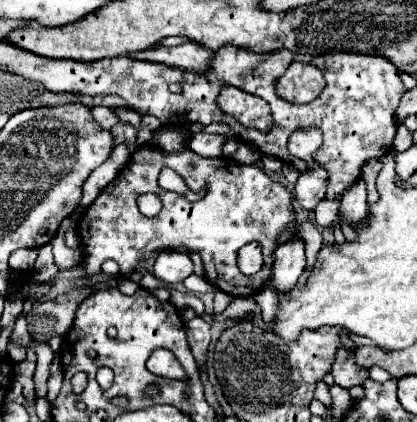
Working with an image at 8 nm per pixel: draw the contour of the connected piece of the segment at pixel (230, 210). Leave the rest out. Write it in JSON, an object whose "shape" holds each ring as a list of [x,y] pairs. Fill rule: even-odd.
{"shape":[[[151,144],[141,146],[117,174],[115,182],[101,190],[99,198],[77,224],[83,250],[89,250],[83,268],[87,274],[97,274],[101,272],[101,264],[111,258],[119,264],[121,274],[127,274],[135,270],[141,258],[145,260],[155,252],[159,254],[167,248],[183,246],[201,254],[205,278],[215,288],[231,296],[253,296],[261,290],[267,274],[271,272],[277,236],[287,222],[293,220],[293,214],[291,192],[283,184],[271,180],[255,164],[237,164],[229,158],[203,158],[189,148],[167,154]],[[163,168],[173,168],[181,174],[191,192],[199,192],[203,184],[209,186],[209,192],[201,200],[191,202],[183,194],[161,190],[157,176]],[[147,192],[155,192],[163,200],[163,210],[153,220],[145,218],[137,208],[137,198]],[[249,242],[259,242],[265,254],[263,268],[253,276],[245,276],[237,268],[237,252]]]}

